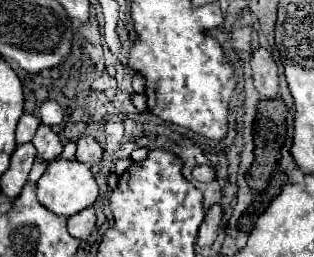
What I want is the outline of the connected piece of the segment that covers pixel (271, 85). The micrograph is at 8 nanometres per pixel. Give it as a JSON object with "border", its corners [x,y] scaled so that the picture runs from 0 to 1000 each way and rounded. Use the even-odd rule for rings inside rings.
{"border":[[[815,187],[796,226],[796,265],[803,265],[803,304],[815,350],[841,381],[879,381],[885,366],[885,272],[879,249],[847,187]]]}

